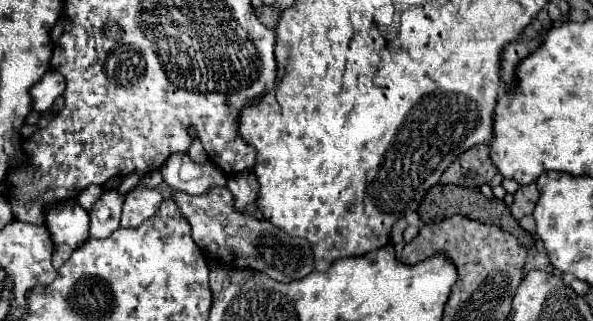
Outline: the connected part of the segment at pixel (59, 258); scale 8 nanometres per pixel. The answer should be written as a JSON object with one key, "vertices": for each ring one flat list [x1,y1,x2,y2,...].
{"vertices":[[66,244,56,245,53,252,52,263,59,269,70,257,73,250]]}

